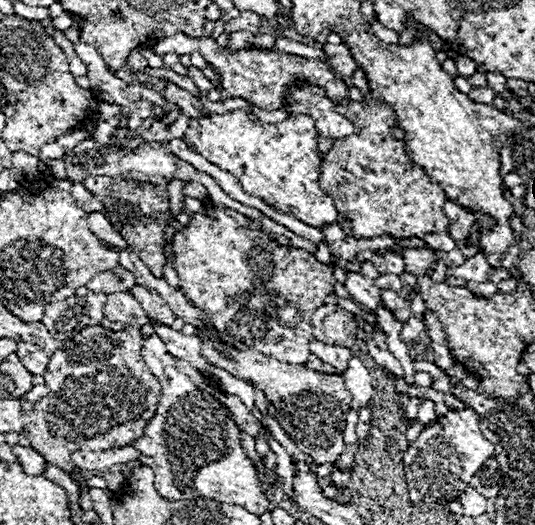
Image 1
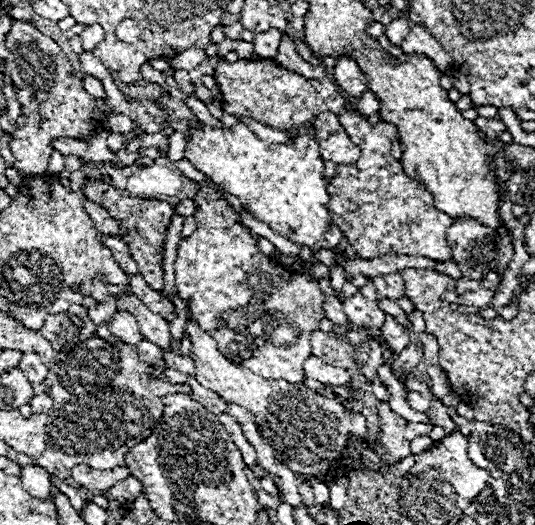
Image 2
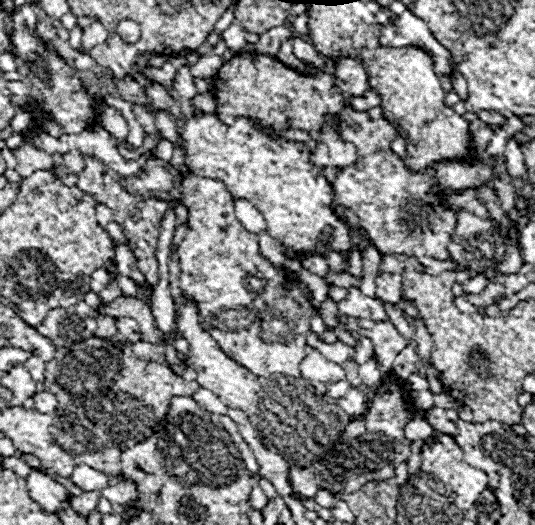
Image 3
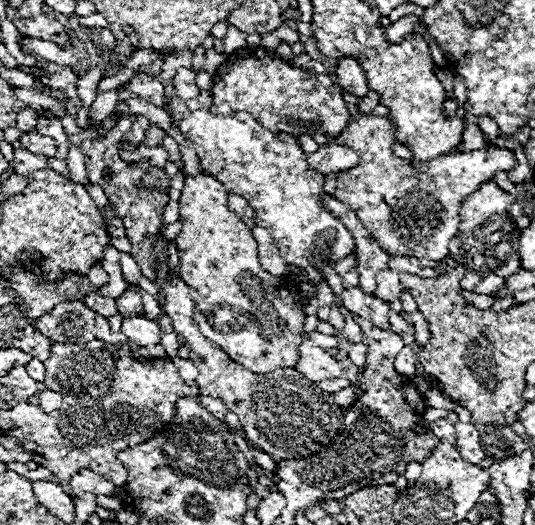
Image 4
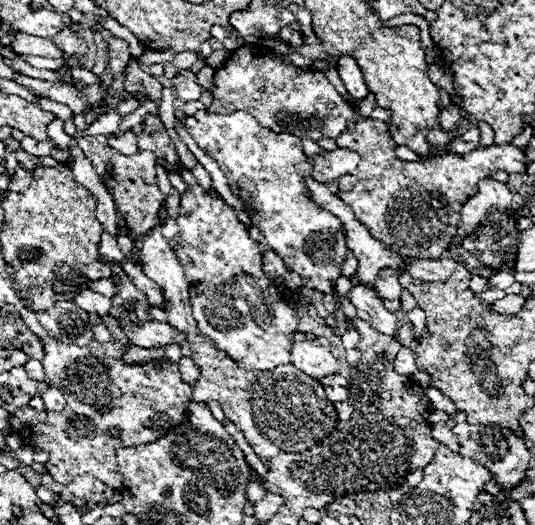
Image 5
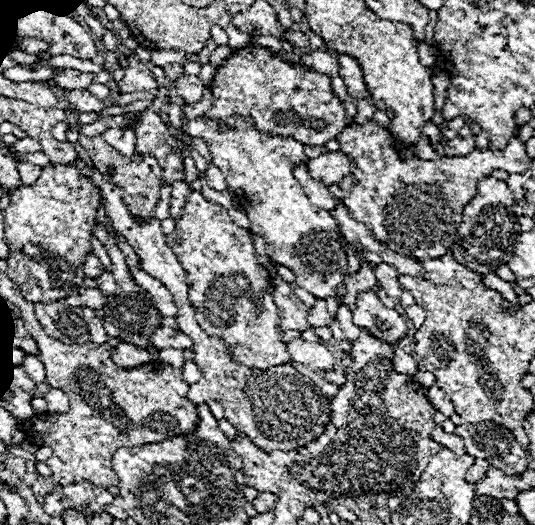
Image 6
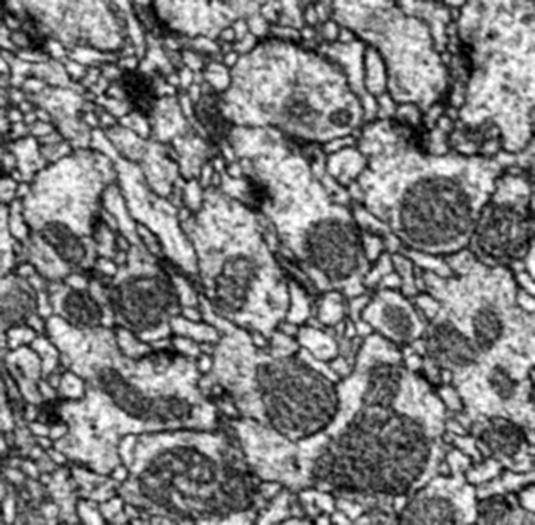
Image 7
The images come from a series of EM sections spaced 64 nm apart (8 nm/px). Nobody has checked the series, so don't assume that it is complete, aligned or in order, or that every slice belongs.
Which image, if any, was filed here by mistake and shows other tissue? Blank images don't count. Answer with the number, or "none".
none

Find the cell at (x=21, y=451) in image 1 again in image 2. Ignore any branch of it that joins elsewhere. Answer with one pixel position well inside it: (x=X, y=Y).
(x=35, y=480)

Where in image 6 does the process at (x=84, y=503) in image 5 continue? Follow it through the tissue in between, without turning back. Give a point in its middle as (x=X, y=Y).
(x=88, y=500)

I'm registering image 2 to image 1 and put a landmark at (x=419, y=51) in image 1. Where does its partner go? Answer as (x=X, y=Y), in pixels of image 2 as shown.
(x=428, y=76)

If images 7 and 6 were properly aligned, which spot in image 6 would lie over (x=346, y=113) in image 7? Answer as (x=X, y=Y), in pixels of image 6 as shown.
(x=325, y=120)

